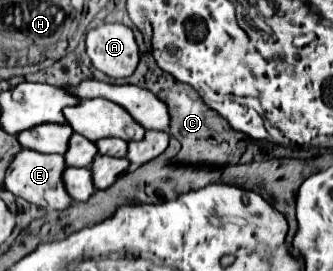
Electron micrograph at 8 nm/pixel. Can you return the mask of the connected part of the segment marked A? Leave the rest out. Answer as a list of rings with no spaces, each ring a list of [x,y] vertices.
[[[101,24],[87,32],[87,56],[93,66],[111,78],[127,78],[139,64],[133,30],[125,24]]]

